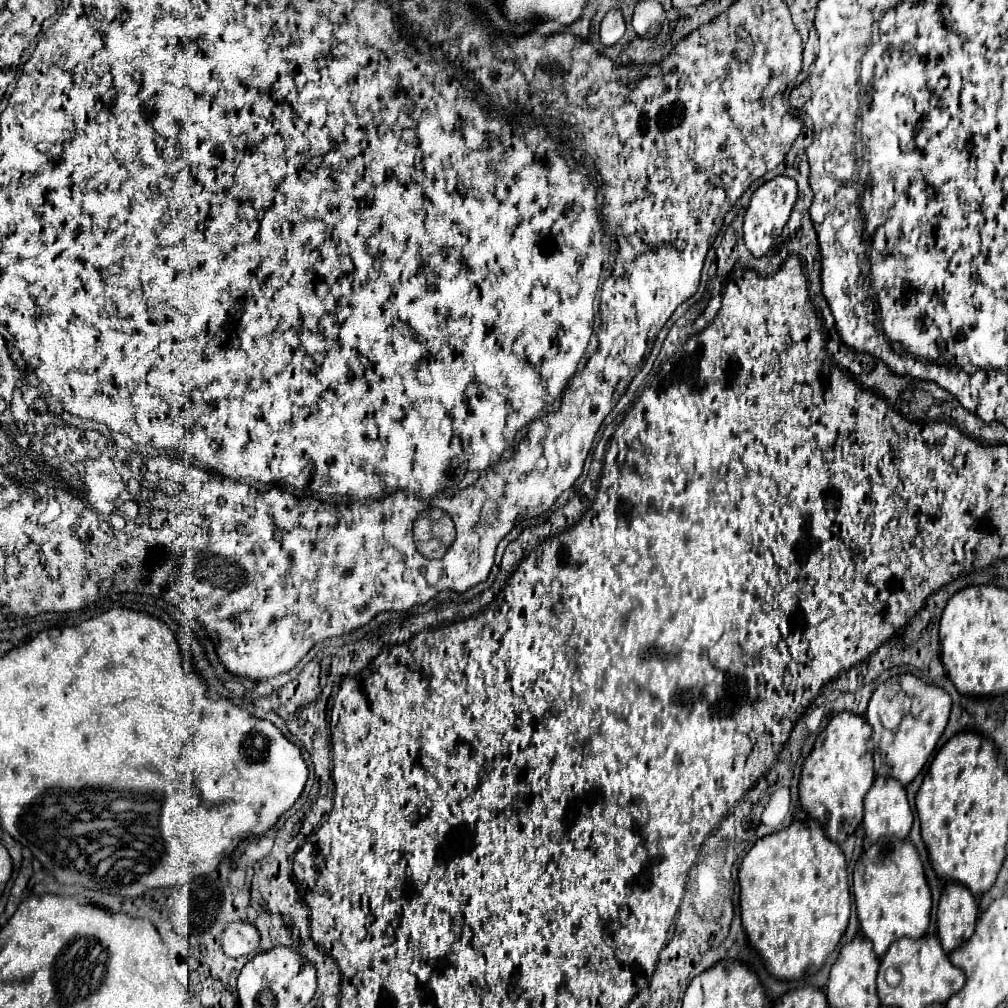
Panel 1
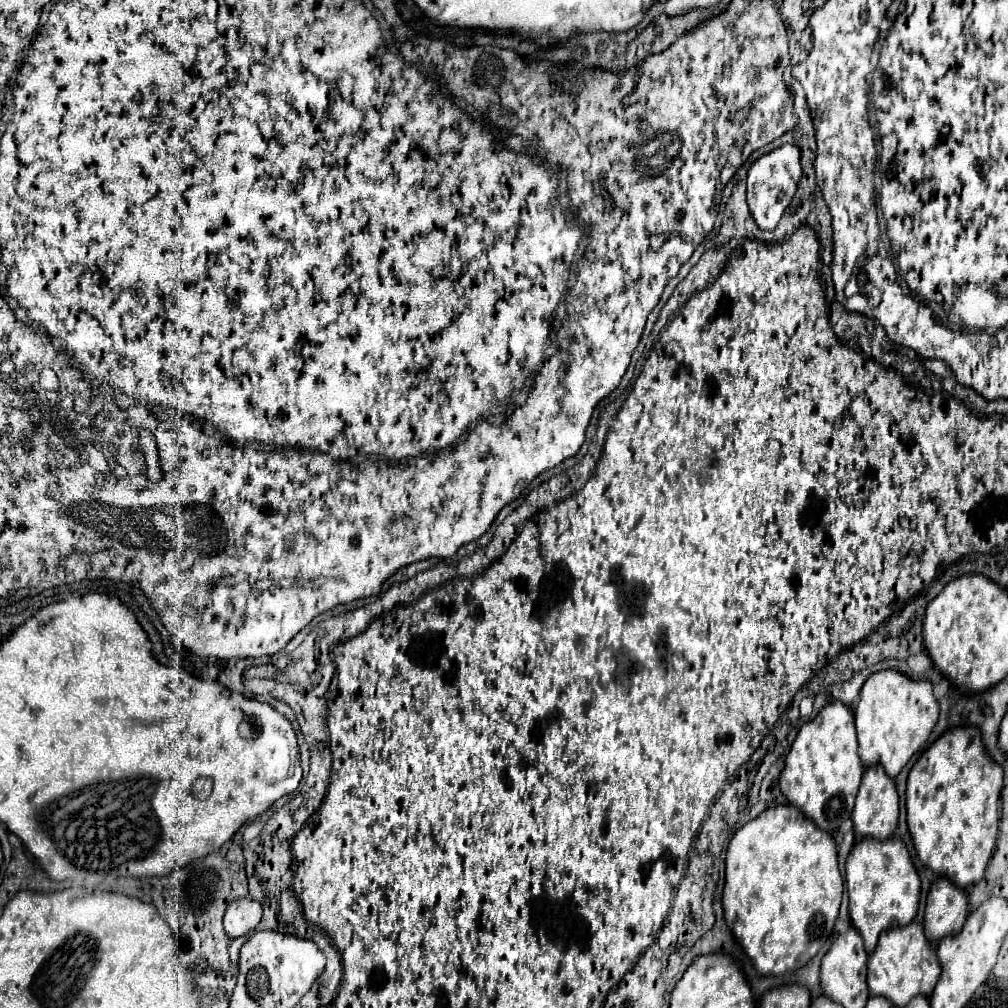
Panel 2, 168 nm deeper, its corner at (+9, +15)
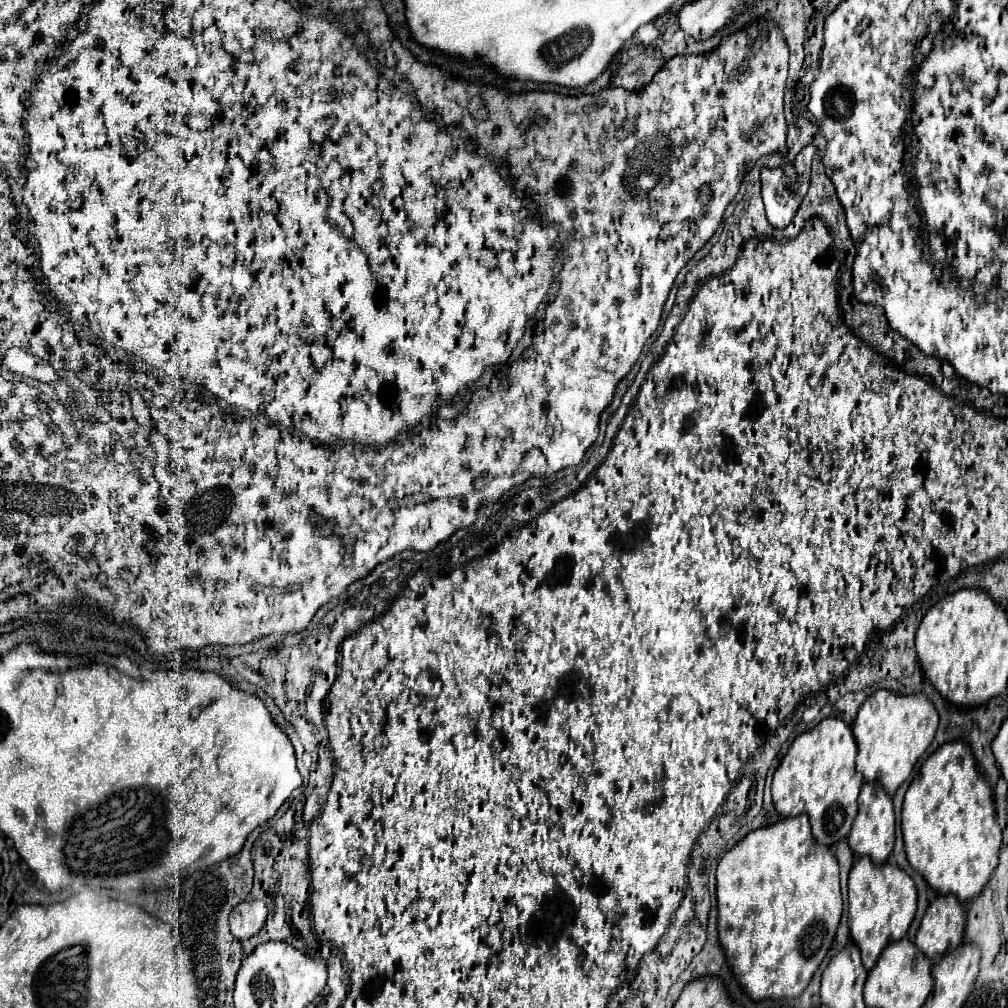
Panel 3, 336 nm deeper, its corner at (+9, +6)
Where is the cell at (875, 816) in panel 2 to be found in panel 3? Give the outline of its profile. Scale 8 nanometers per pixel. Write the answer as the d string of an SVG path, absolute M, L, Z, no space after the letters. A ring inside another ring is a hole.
M875 781L865 783L861 787L861 793L859 793L859 813L857 813L855 821L853 821L847 843L849 843L851 851L857 853L859 857L867 855L867 857L871 857L871 861L881 865L891 855L893 841L895 841L895 817L893 817L891 797L885 793L883 785L875 785Z

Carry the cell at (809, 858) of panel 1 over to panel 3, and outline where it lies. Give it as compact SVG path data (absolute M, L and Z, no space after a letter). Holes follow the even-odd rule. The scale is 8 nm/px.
M807 813L751 831L717 865L717 931L729 969L753 1001L799 997L825 959L843 911L839 865L833 853L815 845Z

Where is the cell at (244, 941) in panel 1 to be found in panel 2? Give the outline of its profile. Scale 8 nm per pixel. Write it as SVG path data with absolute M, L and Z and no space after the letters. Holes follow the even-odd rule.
M243 898L243 900L235 900L235 904L229 904L225 910L225 918L223 918L223 926L229 938L239 938L249 934L251 930L255 930L255 926L261 920L261 904L251 900L251 898Z

